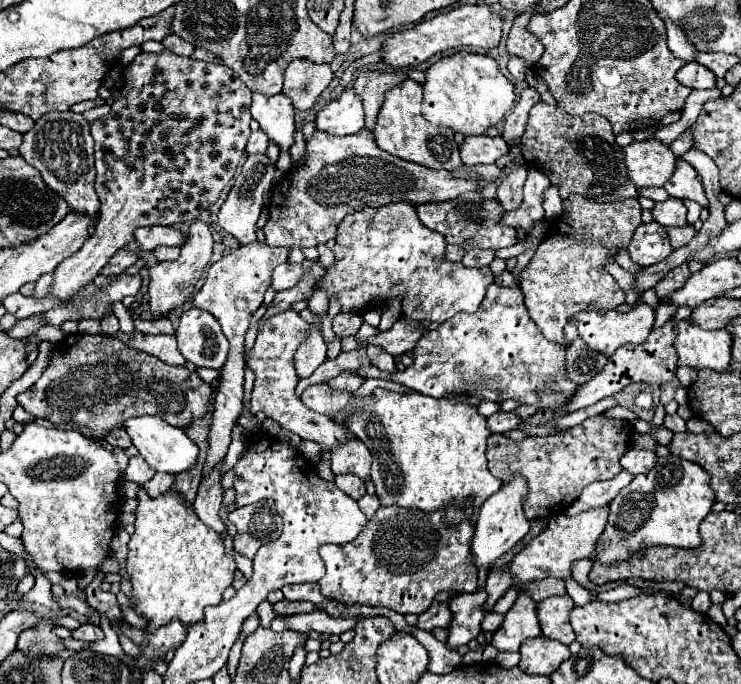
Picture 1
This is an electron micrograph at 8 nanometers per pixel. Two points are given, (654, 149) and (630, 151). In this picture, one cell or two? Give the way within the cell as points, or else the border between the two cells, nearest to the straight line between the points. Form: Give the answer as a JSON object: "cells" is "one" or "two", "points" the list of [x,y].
{"cells":"one","points":[[642,147]]}

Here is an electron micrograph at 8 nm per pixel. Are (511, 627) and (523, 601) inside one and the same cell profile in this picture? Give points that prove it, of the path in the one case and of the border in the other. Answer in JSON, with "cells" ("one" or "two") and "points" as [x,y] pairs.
{"cells":"one","points":[[520,616]]}

